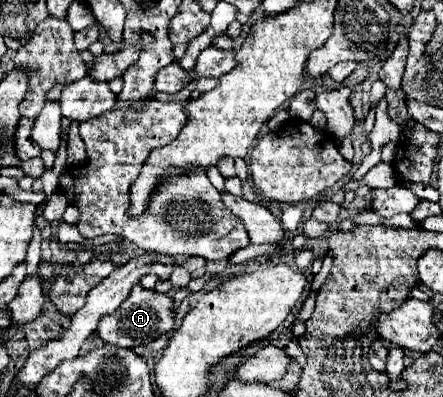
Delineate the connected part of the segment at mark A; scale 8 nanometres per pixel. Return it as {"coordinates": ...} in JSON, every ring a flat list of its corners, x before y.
{"coordinates":[[137,284,129,292,127,300,121,304,119,310,115,310,113,314,107,314,99,320,97,336,109,344,117,344,123,348,135,348,139,344,147,344,147,342,159,338,161,334,173,330,173,324,175,324,173,322,173,300,165,294,141,288]]}

